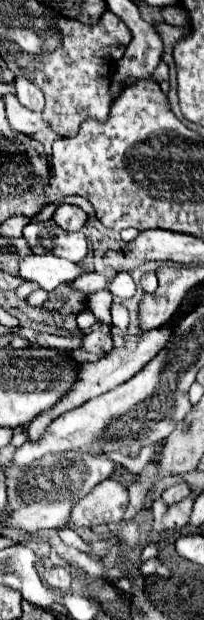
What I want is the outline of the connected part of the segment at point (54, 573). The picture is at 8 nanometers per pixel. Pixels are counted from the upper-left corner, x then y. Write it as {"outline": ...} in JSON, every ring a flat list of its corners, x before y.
{"outline":[[52,568,52,570,46,570,44,572,44,578,48,582,50,588,54,590,60,590,60,592,70,592,70,586,72,586,72,576,66,568]]}

